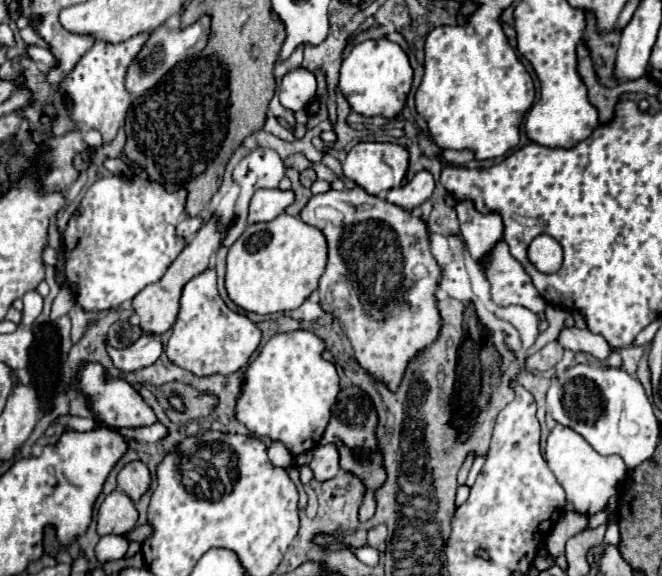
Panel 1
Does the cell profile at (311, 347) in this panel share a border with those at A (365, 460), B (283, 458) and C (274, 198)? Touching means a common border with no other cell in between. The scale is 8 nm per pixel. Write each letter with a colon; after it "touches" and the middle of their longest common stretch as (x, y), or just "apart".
A: touches (330, 415)
B: touches (284, 444)
C: apart

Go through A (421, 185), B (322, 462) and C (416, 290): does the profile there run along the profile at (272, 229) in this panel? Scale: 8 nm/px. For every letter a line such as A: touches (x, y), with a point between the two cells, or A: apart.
A: apart
B: apart
C: touches (327, 247)

